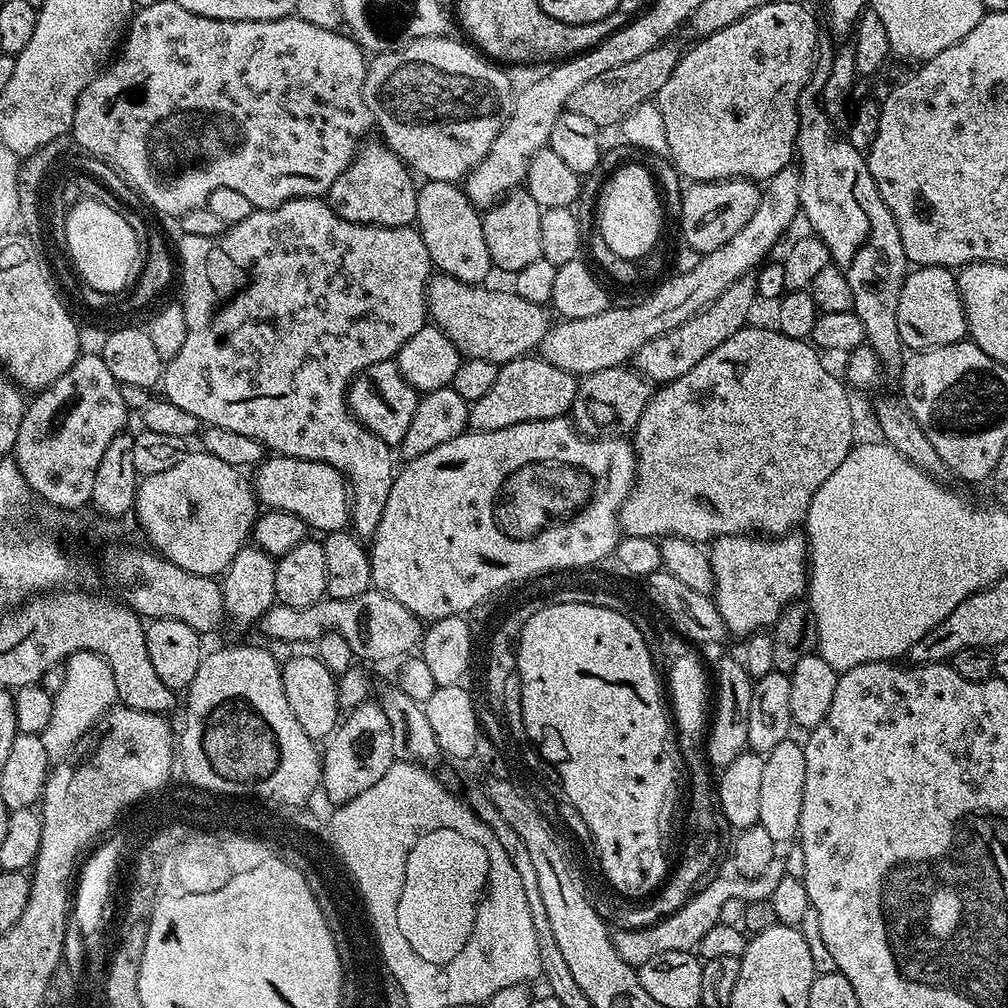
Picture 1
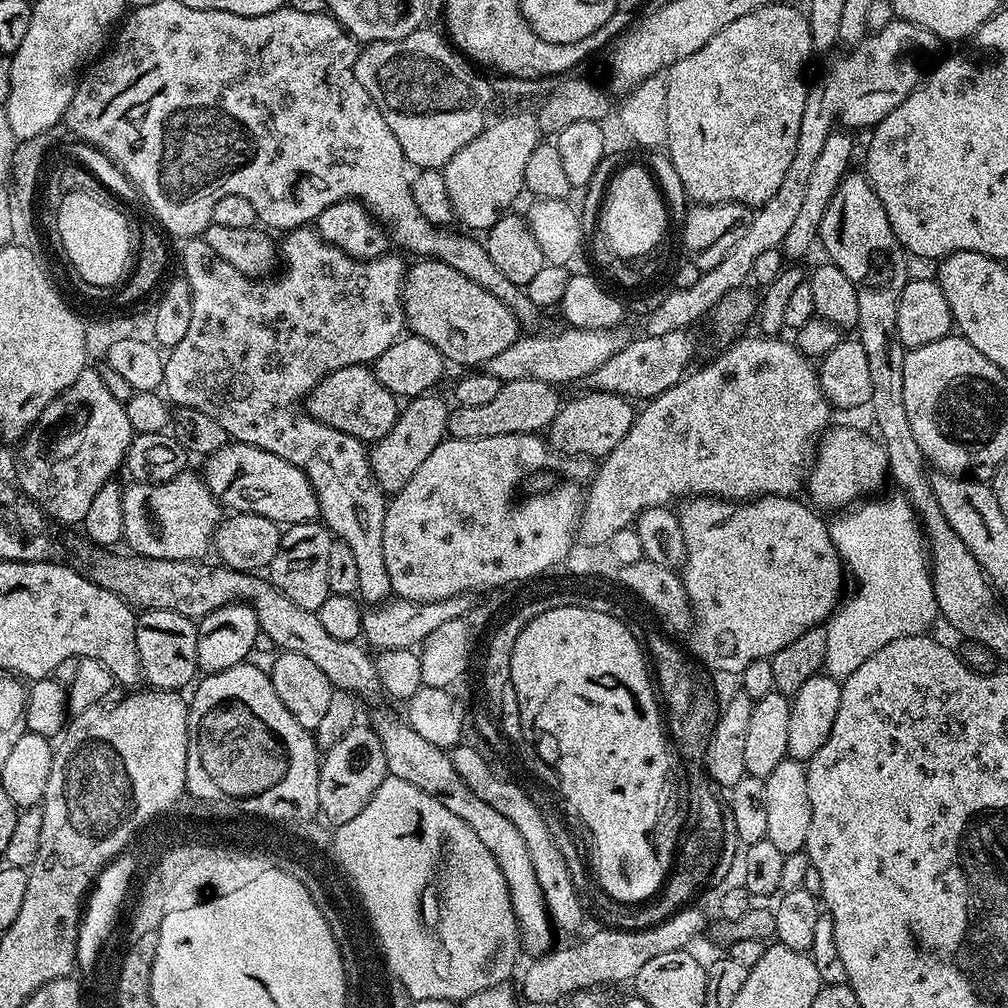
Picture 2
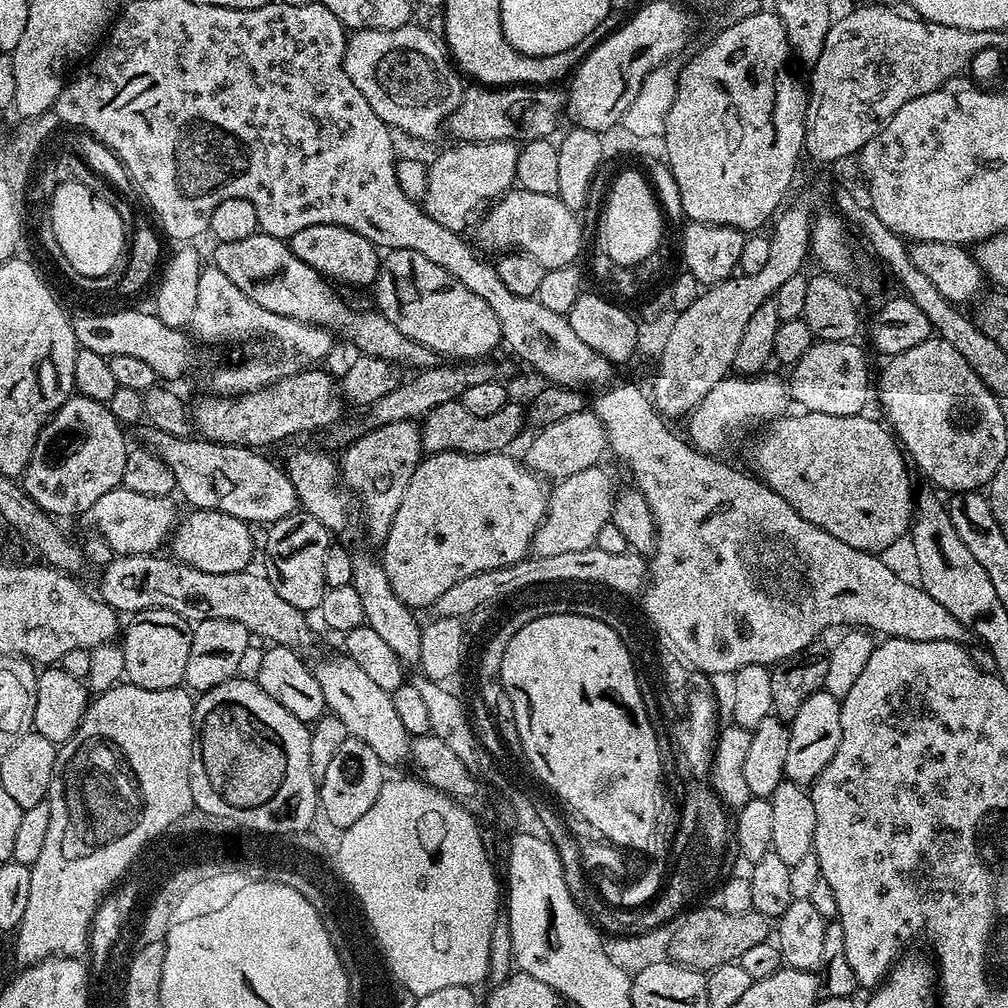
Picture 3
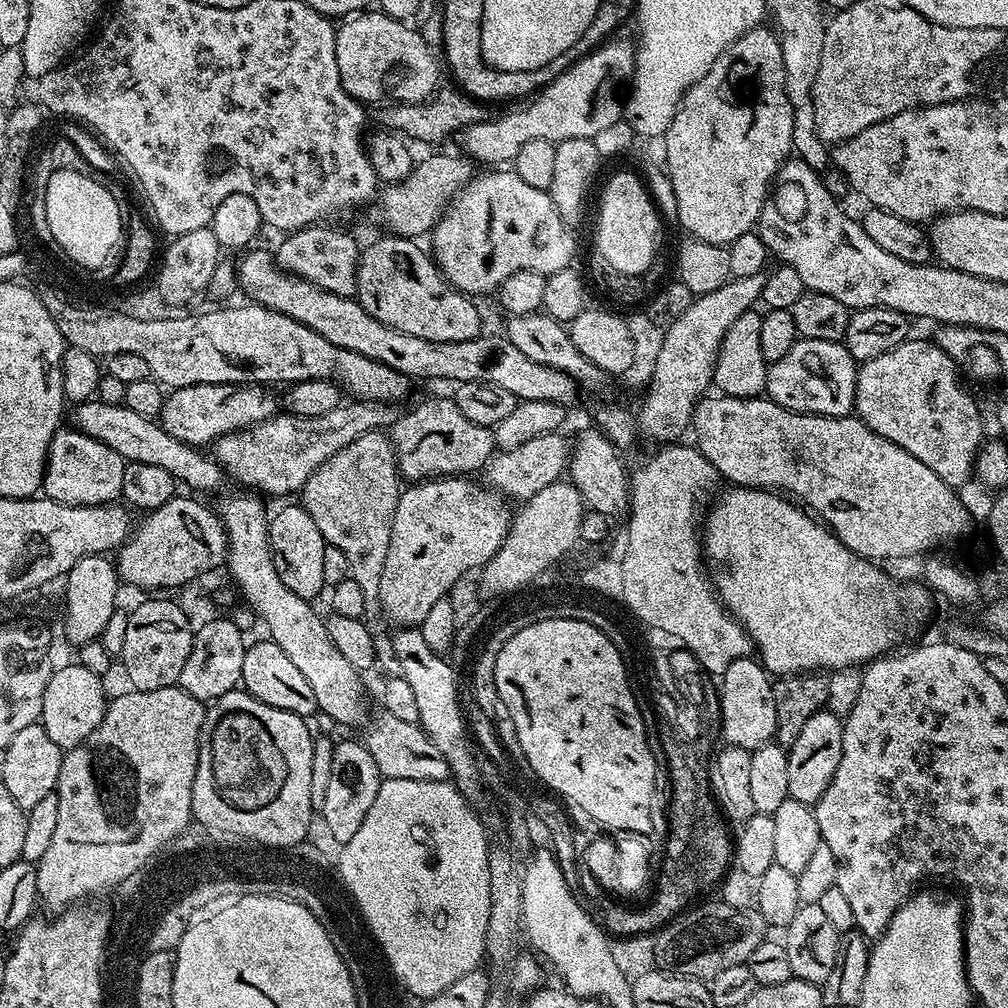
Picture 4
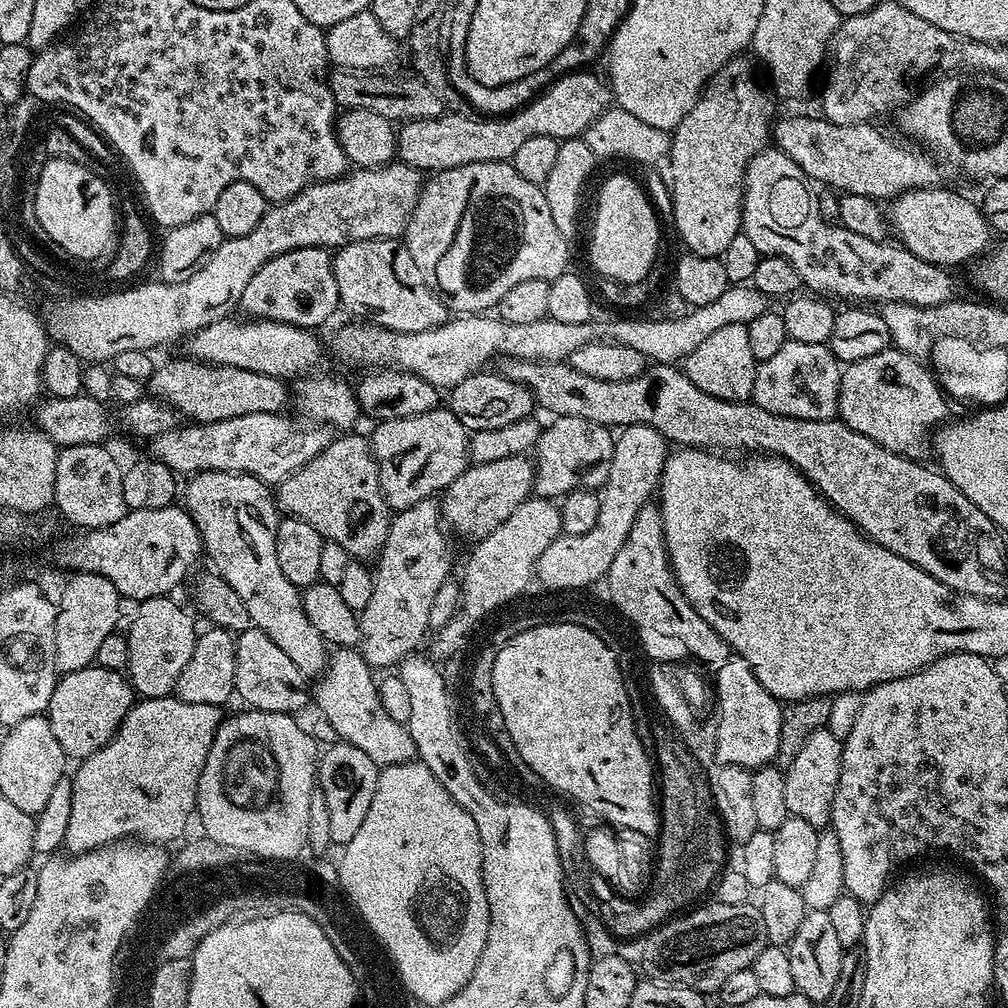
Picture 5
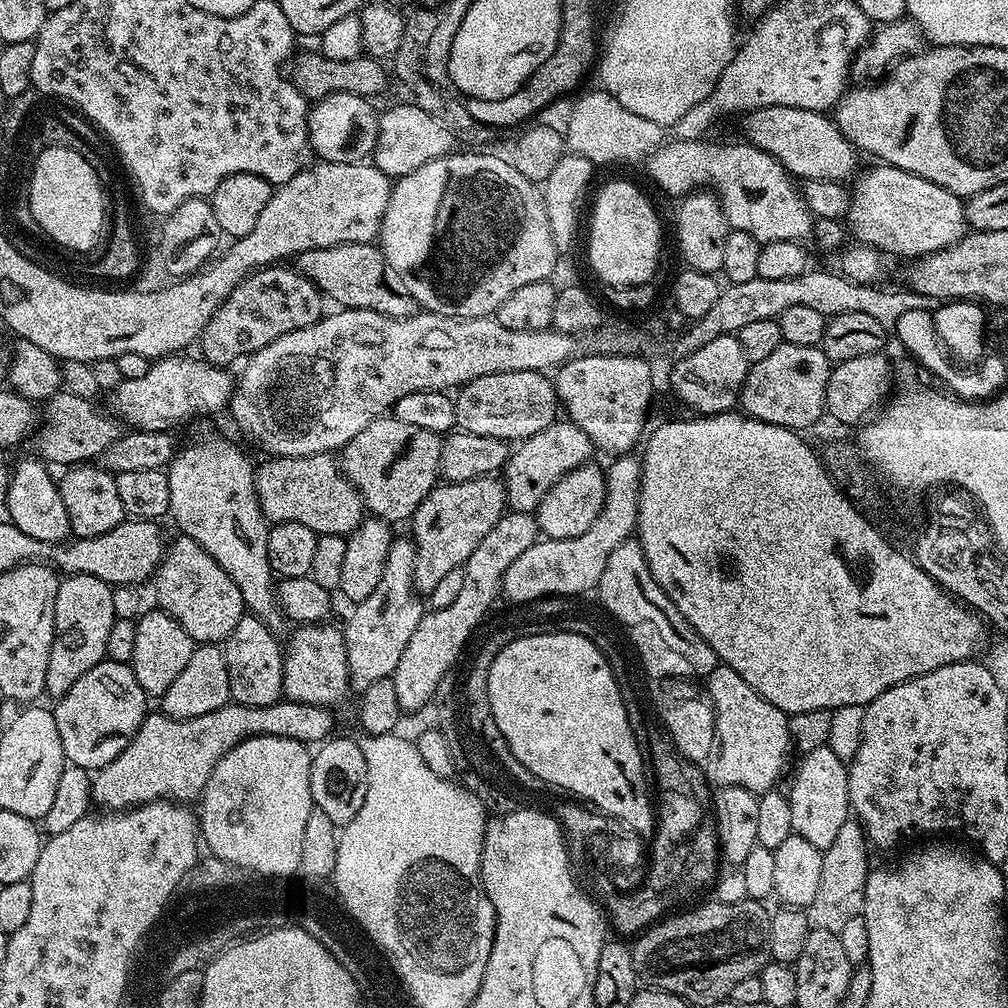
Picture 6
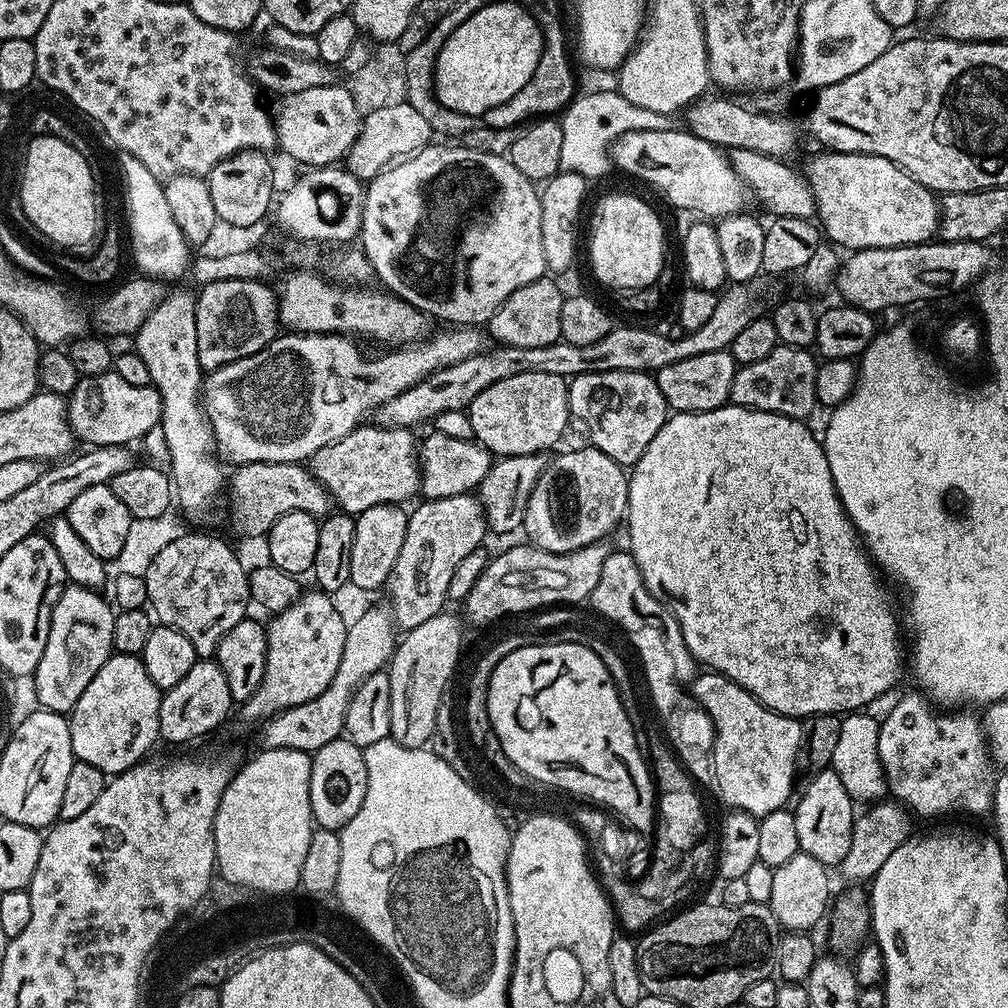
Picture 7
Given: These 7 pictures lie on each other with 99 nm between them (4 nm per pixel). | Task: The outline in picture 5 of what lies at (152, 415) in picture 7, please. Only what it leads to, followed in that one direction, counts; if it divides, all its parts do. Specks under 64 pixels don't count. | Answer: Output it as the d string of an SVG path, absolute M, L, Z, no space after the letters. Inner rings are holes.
M183 359L161 363L152 375L150 392L173 412L181 417L188 416L184 418L189 421L209 424L226 418L238 418L242 414L280 414L285 411L287 404L289 407L290 390L281 377L258 374L254 370L238 370L221 364L206 364L202 360Z

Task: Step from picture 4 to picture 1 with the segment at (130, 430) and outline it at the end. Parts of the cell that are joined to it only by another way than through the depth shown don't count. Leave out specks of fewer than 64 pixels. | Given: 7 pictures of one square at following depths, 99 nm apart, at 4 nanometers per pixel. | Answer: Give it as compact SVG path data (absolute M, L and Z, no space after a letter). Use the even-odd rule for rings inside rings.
M279 454L267 457L255 469L254 491L257 501L265 509L298 514L309 529L329 532L343 532L350 524L350 489L344 475L334 466L322 463L321 460L303 460Z

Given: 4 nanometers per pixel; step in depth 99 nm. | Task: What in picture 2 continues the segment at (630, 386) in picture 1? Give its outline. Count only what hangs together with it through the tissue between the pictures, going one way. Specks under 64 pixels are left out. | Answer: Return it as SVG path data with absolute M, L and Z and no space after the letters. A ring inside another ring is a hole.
M589 391L584 395L588 396L576 396L561 403L558 414L546 429L546 439L557 452L566 456L603 458L626 438L634 419L634 404L631 399L613 392Z

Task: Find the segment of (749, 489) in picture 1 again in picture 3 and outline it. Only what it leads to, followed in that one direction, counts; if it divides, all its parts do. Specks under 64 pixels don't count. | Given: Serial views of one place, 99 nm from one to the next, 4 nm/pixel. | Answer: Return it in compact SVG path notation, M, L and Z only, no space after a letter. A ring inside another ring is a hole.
M772 370L755 376L729 374L725 376L706 398L687 417L687 439L692 447L709 454L724 454L732 444L732 436L744 432L747 428L759 429L761 426L777 420L779 416L789 411L790 388L780 376L775 376ZM604 466L578 470L578 474L570 474L562 481L559 481L551 489L548 497L548 513L540 523L540 528L532 540L531 551L537 556L549 556L550 554L567 554L570 550L586 550L595 545L598 538L598 530L606 526L612 519L612 506L614 497L617 495L618 487L612 481L610 473Z

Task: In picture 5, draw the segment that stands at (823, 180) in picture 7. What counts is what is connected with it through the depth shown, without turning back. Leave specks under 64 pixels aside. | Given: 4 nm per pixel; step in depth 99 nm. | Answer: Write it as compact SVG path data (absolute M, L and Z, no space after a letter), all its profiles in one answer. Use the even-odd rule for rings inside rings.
M944 187L911 188L908 192L899 193L891 201L892 209L887 209L886 219L891 235L906 250L910 250L910 254L918 254L918 258L941 266L967 265L989 247L988 219L978 207L977 201L975 204L962 193L951 192Z

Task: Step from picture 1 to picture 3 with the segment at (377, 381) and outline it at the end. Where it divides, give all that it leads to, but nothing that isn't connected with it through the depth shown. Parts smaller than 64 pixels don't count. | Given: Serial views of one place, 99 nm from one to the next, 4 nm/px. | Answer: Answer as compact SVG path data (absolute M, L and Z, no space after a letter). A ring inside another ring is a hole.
M312 366L307 370L301 370L273 380L264 388L256 392L246 392L237 396L217 396L207 394L195 405L191 405L192 422L195 431L203 439L213 440L219 444L237 444L243 448L257 450L267 449L267 444L276 444L287 436L300 436L303 432L314 432L318 428L328 428L335 425L341 419L346 408L345 401L338 393L338 384L328 372L323 372L323 367Z

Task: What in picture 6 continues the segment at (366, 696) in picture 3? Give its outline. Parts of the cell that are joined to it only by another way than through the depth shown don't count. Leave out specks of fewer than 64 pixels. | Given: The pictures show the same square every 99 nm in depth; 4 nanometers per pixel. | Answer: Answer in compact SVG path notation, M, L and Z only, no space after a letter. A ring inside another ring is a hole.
M212 436L197 444L188 444L179 449L166 469L170 482L170 520L177 524L183 535L201 544L202 549L230 574L242 592L244 607L259 620L272 622L278 616L274 573L268 557L268 530L270 522L260 509L260 495L256 492L256 473L251 464L228 440Z

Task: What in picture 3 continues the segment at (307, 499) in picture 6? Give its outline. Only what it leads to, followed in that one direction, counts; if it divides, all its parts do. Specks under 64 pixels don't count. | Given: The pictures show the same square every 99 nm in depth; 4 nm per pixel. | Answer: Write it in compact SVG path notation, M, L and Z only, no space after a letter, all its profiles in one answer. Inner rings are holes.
M414 420L390 422L362 433L343 449L344 457L339 457L340 479L344 487L359 500L366 536L376 546L383 545L384 539L390 534L394 514L398 514L398 506L402 506L402 494L406 494L406 486L420 465L420 430L421 425Z

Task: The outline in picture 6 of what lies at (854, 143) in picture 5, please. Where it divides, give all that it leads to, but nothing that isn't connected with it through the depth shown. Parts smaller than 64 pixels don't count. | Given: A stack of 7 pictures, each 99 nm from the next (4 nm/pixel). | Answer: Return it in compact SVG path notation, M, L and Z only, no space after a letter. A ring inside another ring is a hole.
M766 106L749 111L743 120L743 139L758 146L758 150L766 150L766 154L770 154L770 158L778 161L794 178L844 182L848 175L851 177L857 171L858 150L844 137L842 130L838 130L831 115L795 109L794 106Z

